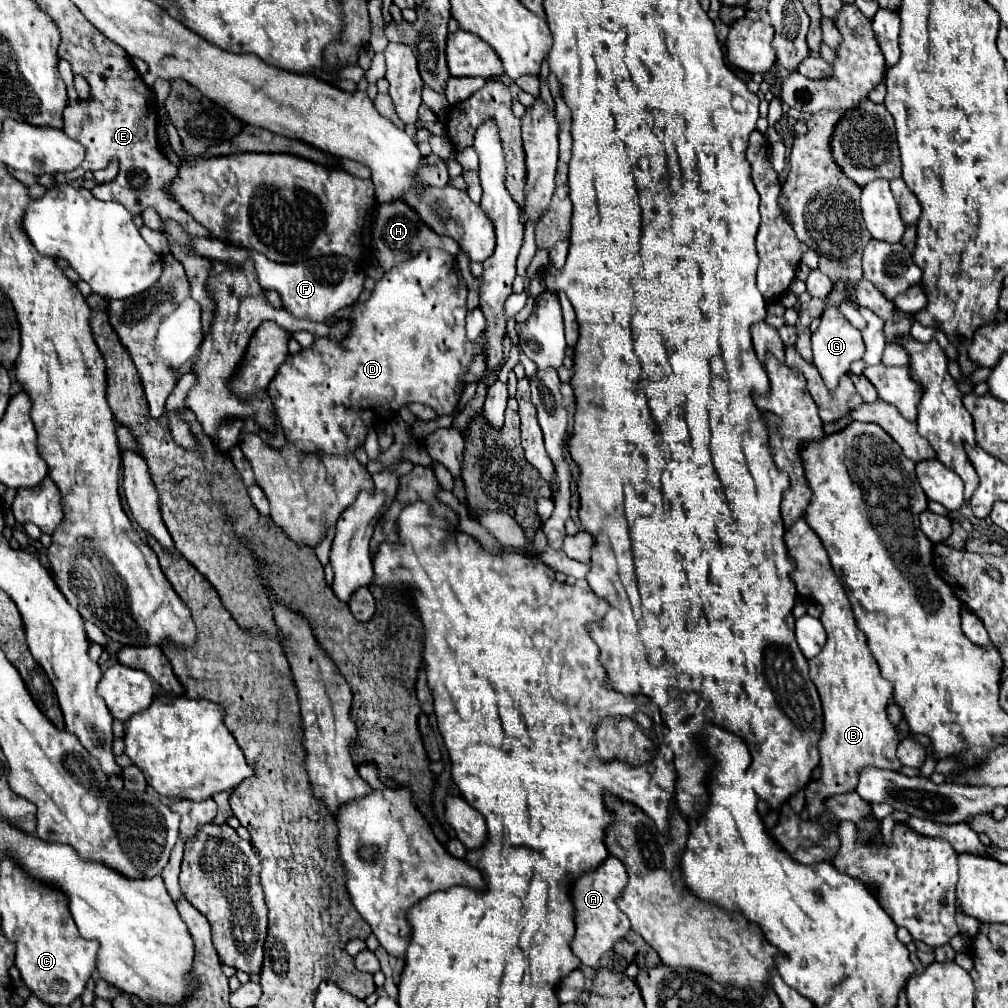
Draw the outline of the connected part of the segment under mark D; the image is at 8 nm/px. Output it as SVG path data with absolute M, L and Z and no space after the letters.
M425 249L421 251L417 257L399 263L397 267L393 267L391 271L387 271L383 275L383 279L375 285L371 297L365 303L355 303L353 311L351 311L351 329L347 333L347 337L343 341L331 341L329 337L317 337L313 341L311 347L301 349L299 353L289 355L289 359L285 359L285 363L281 363L281 367L277 369L277 375L273 377L273 381L267 387L267 393L273 401L273 411L281 423L283 435L289 443L293 443L293 447L297 447L299 453L303 455L349 455L355 453L357 447L361 447L365 443L371 419L365 413L371 413L375 409L379 409L381 405L391 405L391 407L401 407L401 405L409 405L409 403L423 403L433 407L439 415L453 415L459 407L459 399L461 399L461 391L457 391L457 383L461 383L461 379L467 379L467 383L475 383L483 377L485 367L481 367L485 363L483 355L477 355L477 343L469 341L465 335L465 315L467 315L467 287L465 281L461 279L461 271L457 267L457 261L453 259L453 255L449 255L443 249Z

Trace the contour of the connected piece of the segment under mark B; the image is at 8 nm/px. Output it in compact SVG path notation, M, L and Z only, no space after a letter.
M799 519L791 529L785 531L785 543L789 555L797 563L797 569L793 573L797 591L799 595L821 603L823 611L820 620L827 631L827 643L823 651L809 661L809 675L819 691L823 705L823 733L817 743L821 775L819 779L811 779L805 787L809 819L821 821L823 813L829 815L825 799L837 793L855 791L861 769L877 767L899 771L903 767L895 755L899 737L887 717L887 705L893 695L893 685L881 677L879 665L867 647L867 639L857 629L845 587L833 573L821 539L813 535L803 519Z

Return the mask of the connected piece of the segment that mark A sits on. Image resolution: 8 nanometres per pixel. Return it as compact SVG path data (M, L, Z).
M609 855L601 865L601 869L589 871L571 881L571 901L573 901L573 913L575 913L575 937L571 939L571 951L581 959L583 965L597 969L601 957L607 951L611 951L617 939L625 937L627 931L631 929L629 919L615 903L615 899L625 889L627 879L629 877L627 877L625 865L617 857Z

